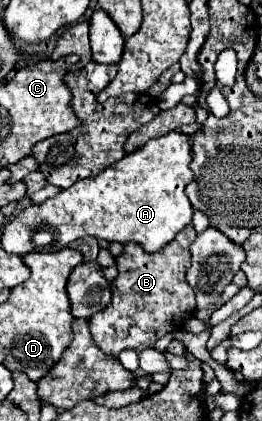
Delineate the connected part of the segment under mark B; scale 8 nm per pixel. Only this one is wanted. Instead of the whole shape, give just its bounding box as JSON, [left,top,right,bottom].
[89,225,197,357]

